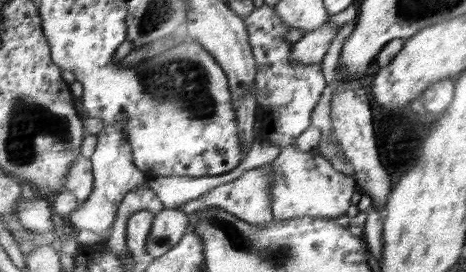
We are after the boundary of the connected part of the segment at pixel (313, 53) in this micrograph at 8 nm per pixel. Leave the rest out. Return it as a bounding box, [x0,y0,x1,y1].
[289,19,338,65]

